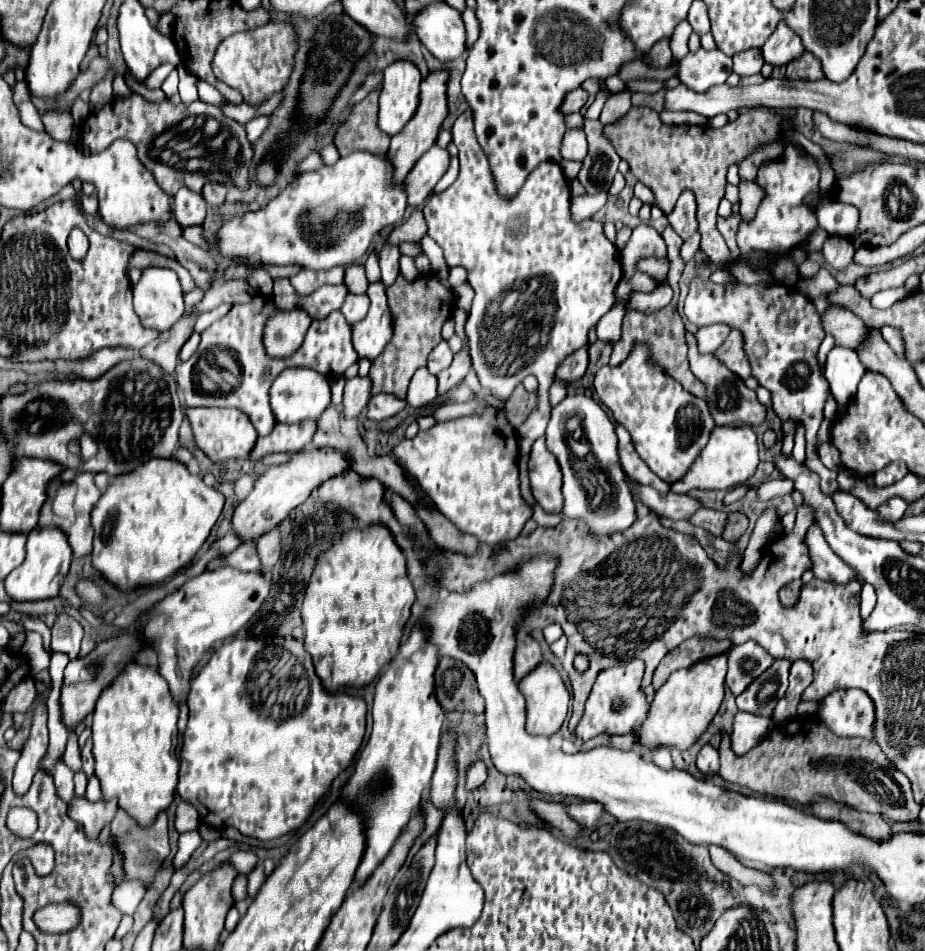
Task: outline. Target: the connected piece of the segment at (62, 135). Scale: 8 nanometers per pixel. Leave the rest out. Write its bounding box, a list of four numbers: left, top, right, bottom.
[43,112,73,142]

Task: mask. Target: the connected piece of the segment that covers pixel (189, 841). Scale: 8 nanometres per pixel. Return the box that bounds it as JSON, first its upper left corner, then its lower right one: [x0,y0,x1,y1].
[173,830,201,870]

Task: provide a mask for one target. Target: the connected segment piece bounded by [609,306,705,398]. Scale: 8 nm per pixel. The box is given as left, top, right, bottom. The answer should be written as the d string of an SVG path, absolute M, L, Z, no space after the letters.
M665 306L665 308L651 312L651 314L645 314L639 310L627 312L623 318L623 326L621 326L621 338L613 344L613 354L611 354L609 364L617 366L617 362L623 362L623 358L627 358L633 344L637 344L637 342L647 342L655 362L659 362L675 380L679 380L683 384L683 388L691 390L691 394L705 398L705 384L701 380L697 380L693 372L689 372L689 362L687 362L687 354L685 354L685 334L683 334L683 330L675 332L675 310L673 310L673 306Z

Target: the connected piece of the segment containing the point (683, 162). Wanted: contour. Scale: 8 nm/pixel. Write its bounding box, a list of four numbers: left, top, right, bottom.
[603,106,783,264]

